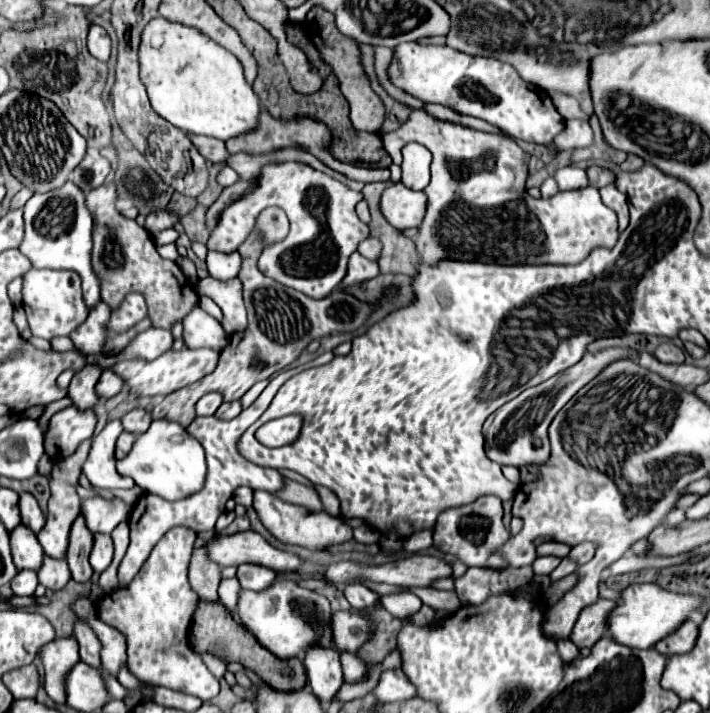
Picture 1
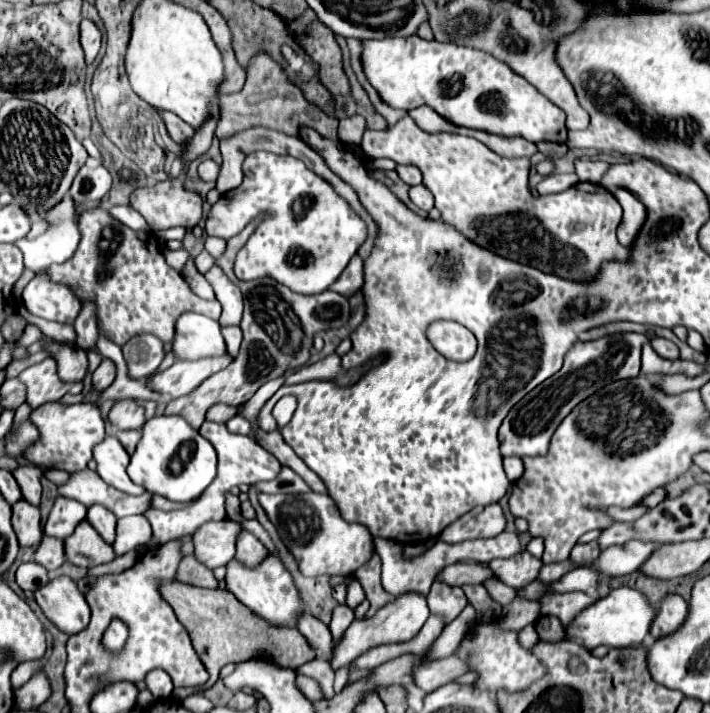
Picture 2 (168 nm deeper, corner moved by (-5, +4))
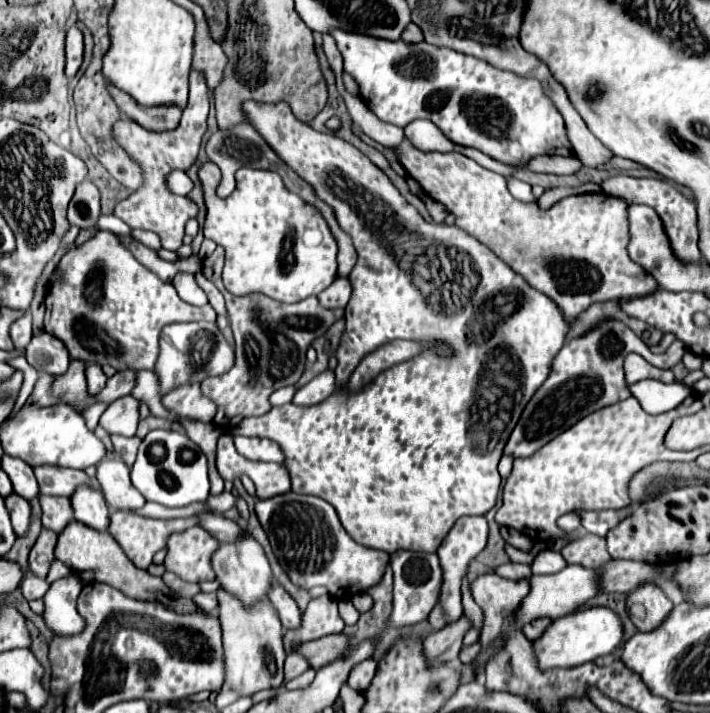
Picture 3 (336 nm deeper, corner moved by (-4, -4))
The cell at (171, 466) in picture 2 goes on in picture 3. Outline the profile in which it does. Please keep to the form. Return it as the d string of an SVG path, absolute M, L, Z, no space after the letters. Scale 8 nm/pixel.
M156 429L144 437L138 449L138 457L132 467L132 483L146 501L156 501L166 507L186 507L194 501L208 499L208 461L202 449L182 431Z

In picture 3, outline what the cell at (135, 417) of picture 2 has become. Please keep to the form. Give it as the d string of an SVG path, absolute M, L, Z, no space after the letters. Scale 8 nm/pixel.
M132 395L120 397L118 401L110 403L106 407L106 411L100 417L100 425L112 435L136 435L136 427L138 427L138 401Z

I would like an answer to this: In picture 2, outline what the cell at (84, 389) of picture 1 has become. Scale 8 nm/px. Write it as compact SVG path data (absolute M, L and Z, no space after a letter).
M51 343L47 351L59 361L59 377L63 381L83 381L85 375L89 373L87 353L83 349Z

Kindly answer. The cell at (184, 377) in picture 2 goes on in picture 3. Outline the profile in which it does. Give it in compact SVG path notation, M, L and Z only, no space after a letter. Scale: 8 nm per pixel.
M182 385L182 389L170 391L162 397L162 405L178 417L188 417L202 423L212 423L216 415L216 403L202 395L200 385Z

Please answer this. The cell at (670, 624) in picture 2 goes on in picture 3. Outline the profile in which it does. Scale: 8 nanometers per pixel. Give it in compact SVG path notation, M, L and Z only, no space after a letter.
M656 583L638 585L626 597L626 611L638 631L656 629L672 609L672 601Z

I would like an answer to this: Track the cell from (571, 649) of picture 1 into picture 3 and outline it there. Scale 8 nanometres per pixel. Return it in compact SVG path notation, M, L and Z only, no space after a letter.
M540 617L540 619L534 619L534 621L526 623L522 631L524 631L524 635L526 635L530 641L534 641L536 637L540 637L540 635L544 633L544 629L546 629L550 623L552 623L550 617Z

